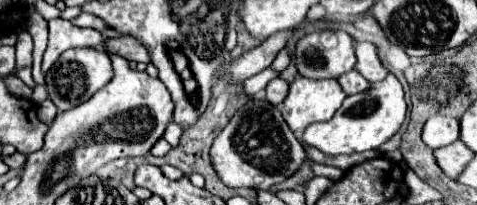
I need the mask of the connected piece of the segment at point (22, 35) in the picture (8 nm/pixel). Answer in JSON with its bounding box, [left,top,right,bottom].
[16,29,32,67]

